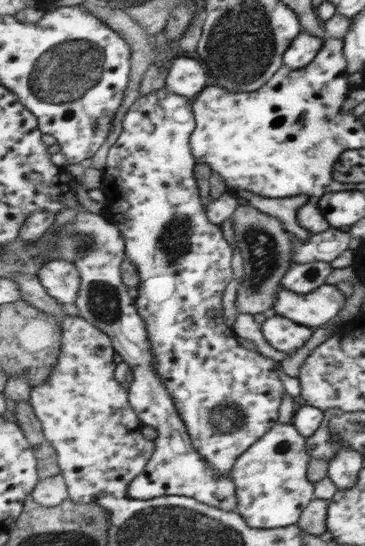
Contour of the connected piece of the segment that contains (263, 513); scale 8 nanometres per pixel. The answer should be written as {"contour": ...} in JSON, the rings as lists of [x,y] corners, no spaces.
{"contour":[[[279,424],[261,442],[241,456],[237,470],[230,477],[235,480],[239,493],[239,514],[249,527],[257,529],[280,529],[296,525],[303,508],[314,499],[314,483],[308,479],[308,464],[312,455],[308,453],[307,438],[292,424]]]}

